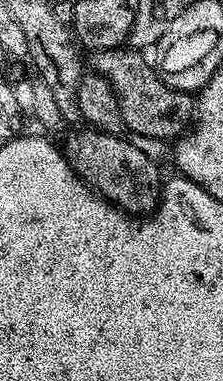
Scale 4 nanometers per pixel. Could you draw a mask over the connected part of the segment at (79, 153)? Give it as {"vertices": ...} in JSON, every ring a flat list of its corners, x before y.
{"vertices":[[87,131,68,137,66,156,76,176,87,183,105,201,130,215,148,215,160,204,162,176,160,169,139,149,120,135]]}

